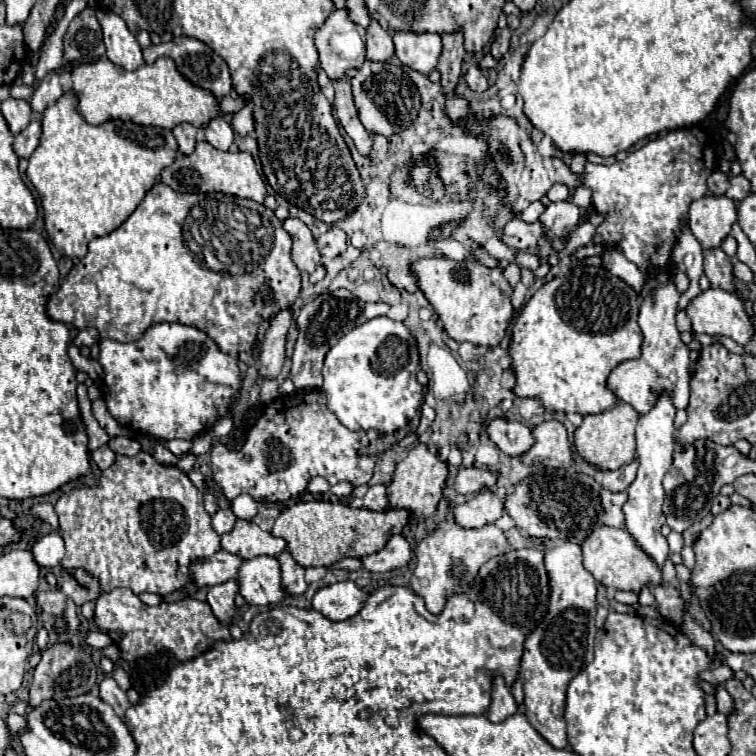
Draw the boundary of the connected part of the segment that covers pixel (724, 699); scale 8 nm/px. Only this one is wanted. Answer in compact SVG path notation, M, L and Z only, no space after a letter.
M716 684L716 702L718 702L718 710L722 712L722 714L730 714L732 710L734 710L734 700L732 700L732 696L726 692L726 688L724 686L720 686L720 684Z

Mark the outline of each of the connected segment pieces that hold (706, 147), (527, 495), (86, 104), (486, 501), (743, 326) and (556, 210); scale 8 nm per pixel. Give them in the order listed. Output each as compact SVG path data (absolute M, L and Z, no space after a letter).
M700 126L670 130L666 136L650 140L640 150L630 152L622 162L614 162L610 166L586 164L584 186L592 190L592 206L604 218L604 222L596 226L596 236L608 244L608 248L618 248L630 262L640 268L644 274L644 288L640 292L642 298L648 298L656 284L666 284L670 280L668 270L672 262L672 248L676 238L682 234L682 224L688 224L690 202L708 194L706 178L714 172L714 166L716 146Z
M544 470L538 474L532 474L528 478L524 478L512 494L506 496L506 512L510 514L510 518L516 522L516 528L526 532L532 538L550 538L550 540L568 540L568 538L576 538L578 542L582 542L596 526L614 526L620 528L624 524L624 516L622 516L622 504L626 500L622 500L622 492L608 492L604 490L594 478L586 476L586 474L578 474L578 472L566 472L566 470Z
M98 58L90 64L76 64L70 70L72 92L76 94L76 108L88 124L104 124L108 120L130 120L140 126L158 126L172 130L188 122L192 126L206 126L218 114L218 98L210 92L190 84L174 66L170 58L158 58L154 64L144 64L138 70L124 70L108 58Z
M484 490L482 494L474 496L466 504L454 506L448 504L448 512L454 516L454 522L462 528L480 528L484 524L496 522L504 514L504 506L496 494Z
M708 288L688 304L688 316L694 332L710 336L728 336L734 342L746 346L754 336L754 326L744 312L738 296Z
M568 200L552 202L540 216L540 222L546 228L544 238L548 242L566 240L580 224L580 208Z

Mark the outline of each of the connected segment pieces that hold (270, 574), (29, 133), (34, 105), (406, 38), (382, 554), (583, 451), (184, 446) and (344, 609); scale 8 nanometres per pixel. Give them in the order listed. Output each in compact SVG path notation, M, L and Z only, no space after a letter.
M256 556L240 568L240 594L248 604L270 606L282 602L288 592L282 588L280 562L274 556Z
M32 120L32 122L28 124L28 128L22 130L22 132L14 138L14 152L16 152L20 158L30 158L30 154L32 154L32 152L36 150L36 146L38 146L40 134L42 134L40 122L38 122L38 120Z
M50 72L50 74L46 74L42 80L40 80L40 84L34 88L34 94L32 94L32 98L30 98L30 108L34 110L34 112L44 112L50 104L54 104L60 96L62 96L64 92L62 92L62 86L60 86L60 82L58 82L58 74L56 72Z
M394 32L394 46L398 60L422 74L430 74L438 56L442 54L442 38L440 34L414 34L414 32Z
M392 536L380 552L362 558L362 564L370 572L388 572L406 566L410 558L412 558L412 548L408 540L404 536Z
M618 402L612 410L606 410L602 414L590 414L584 416L582 426L576 430L574 444L582 458L592 462L594 466L600 466L602 470L618 470L626 464L630 464L636 456L634 452L634 426L638 422L638 412L626 404Z
M164 440L162 444L164 444L174 456L182 456L182 454L190 452L190 446L192 446L192 442L188 442L188 440Z
M346 580L318 588L312 598L312 608L328 620L348 620L360 612L364 600L366 592Z

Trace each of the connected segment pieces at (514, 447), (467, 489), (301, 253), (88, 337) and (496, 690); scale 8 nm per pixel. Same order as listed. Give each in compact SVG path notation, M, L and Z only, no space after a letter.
M496 418L488 424L488 436L508 456L522 456L534 446L532 430L522 422Z
M460 468L456 476L456 490L460 494L474 494L482 488L492 488L498 476L486 468Z
M288 218L288 220L284 220L284 230L294 240L294 246L292 246L294 264L298 266L300 272L312 274L320 262L320 254L318 254L316 240L314 240L310 228L298 218Z
M86 328L86 330L80 330L76 336L74 336L74 344L76 346L92 346L98 342L98 330L96 328Z
M496 678L494 680L494 688L492 688L492 704L488 710L488 720L490 722L502 722L508 716L514 716L518 710L516 700L510 692L510 688L504 684L504 678Z

